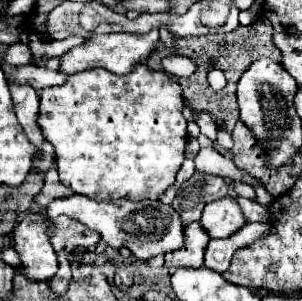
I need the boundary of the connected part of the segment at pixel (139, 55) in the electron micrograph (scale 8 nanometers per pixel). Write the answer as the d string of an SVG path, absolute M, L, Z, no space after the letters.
M152 30L148 34L128 34L128 32L104 34L104 36L100 34L98 38L88 38L82 46L76 46L70 52L66 52L62 56L60 70L64 74L76 74L76 72L90 70L90 68L106 68L114 74L130 74L136 64L150 58L156 44L158 44L158 30Z

